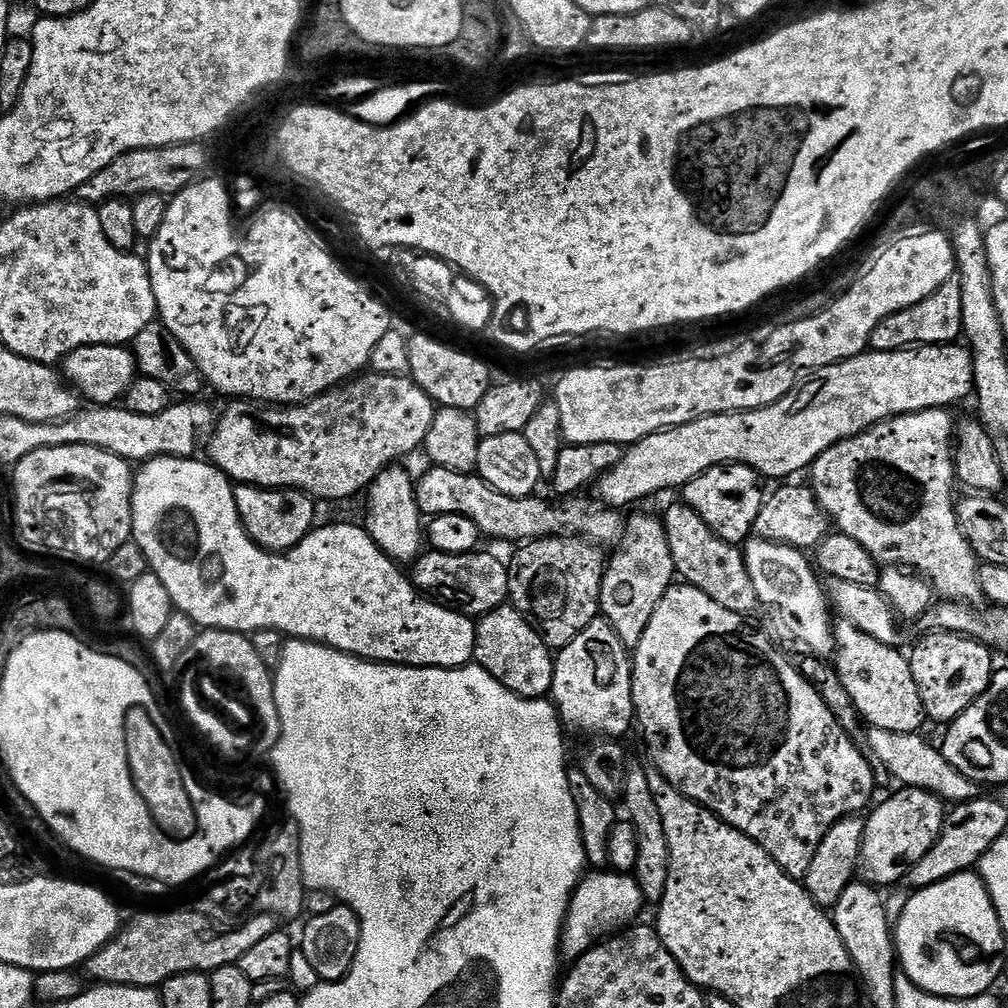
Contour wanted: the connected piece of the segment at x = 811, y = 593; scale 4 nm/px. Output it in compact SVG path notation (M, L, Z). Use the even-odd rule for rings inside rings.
M752 538L742 548L746 570L754 582L755 593L765 609L773 608L784 619L786 627L800 644L805 644L816 656L833 655L836 646L834 616L830 611L830 601L825 585L814 567L799 548L788 544L775 544L772 540Z

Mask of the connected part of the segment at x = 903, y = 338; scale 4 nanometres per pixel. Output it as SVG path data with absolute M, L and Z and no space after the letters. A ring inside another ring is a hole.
M953 278L930 298L902 310L898 314L890 314L878 322L874 329L872 343L873 352L903 352L915 349L917 346L935 346L950 344L961 339L964 327L962 326L962 290L959 279Z

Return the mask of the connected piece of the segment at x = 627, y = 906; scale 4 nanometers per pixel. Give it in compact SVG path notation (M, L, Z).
M615 870L589 871L576 885L576 893L568 904L564 933L560 939L561 957L568 962L579 960L601 940L627 929L643 908L646 908L646 901L635 875Z

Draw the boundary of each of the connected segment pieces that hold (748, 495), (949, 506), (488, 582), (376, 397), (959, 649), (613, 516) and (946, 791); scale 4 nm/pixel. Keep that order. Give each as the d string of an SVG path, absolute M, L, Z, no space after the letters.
M723 464L706 470L706 474L684 485L682 500L701 516L718 538L740 546L753 535L756 519L766 499L766 492L760 489L760 483L762 477L753 468L744 464Z
M928 408L925 412L911 412L905 416L894 416L890 420L882 421L881 424L875 424L866 432L859 432L856 436L850 437L849 440L843 440L841 444L835 444L833 448L826 450L812 463L810 487L812 493L816 496L816 501L820 504L821 510L834 525L835 531L854 538L854 542L858 542L864 547L877 564L881 566L903 566L905 569L923 576L931 584L933 593L941 601L976 606L984 600L984 591L980 585L980 570L976 552L970 546L968 539L962 534L960 523L956 517L958 481L954 463L954 420L952 424L952 414L951 411L943 408Z
M425 551L411 565L410 579L416 585L417 592L427 596L429 600L434 600L446 608L453 608L464 616L479 618L498 607L503 607L509 599L507 563L484 551L466 554Z
M361 374L335 388L330 392L323 392L321 396L315 396L313 400L308 400L304 404L294 404L291 406L264 406L261 407L261 412L259 412L259 407L256 406L244 406L248 408L232 408L228 413L225 414L224 417L219 417L218 423L213 427L212 435L207 437L206 440L206 448L208 444L208 453L206 453L207 459L211 461L211 463L215 464L217 468L220 469L221 472L224 473L225 476L228 477L229 480L235 482L237 485L242 484L255 484L257 488L291 488L298 492L307 492L309 496L315 498L317 501L323 502L323 500L348 500L351 496L356 496L363 493L367 488L371 486L374 482L374 478L378 478L378 474L384 468L391 468L397 462L403 461L400 460L403 456L408 456L412 451L419 449L421 445L423 445L424 439L426 438L426 434L430 434L430 422L434 422L434 418L436 417L438 408L437 405L433 404L430 397L428 397L425 392L423 392L418 385L412 381L408 376L377 376L375 374Z
M942 632L931 633L913 652L910 652L914 682L918 682L918 694L922 698L924 715L929 721L957 720L992 681L993 649L989 645L963 634Z
M435 466L429 467L424 477L416 484L416 501L421 513L431 518L442 514L462 514L478 526L481 537L493 536L496 540L516 540L527 542L565 533L579 534L583 539L597 545L615 545L622 535L622 516L619 511L597 507L597 512L563 512L560 508L551 508L544 500L532 496L523 496L520 500L494 490L479 475L467 472L455 472Z
M869 727L868 744L872 747L871 755L880 759L880 764L896 780L901 780L901 785L910 788L922 788L927 792L933 792L945 802L953 805L965 804L968 800L975 800L981 795L981 785L971 780L950 766L946 762L943 751L923 740L923 735L915 732L891 732L890 730L878 730Z

